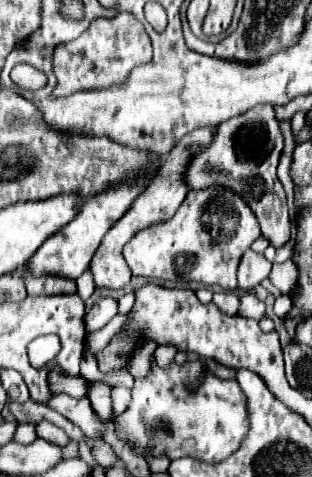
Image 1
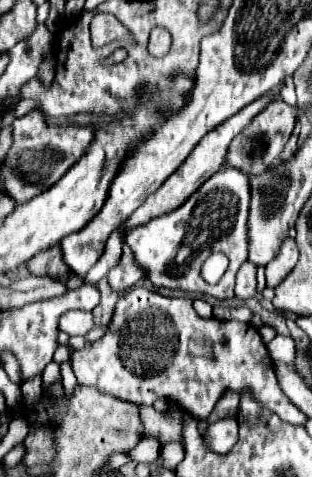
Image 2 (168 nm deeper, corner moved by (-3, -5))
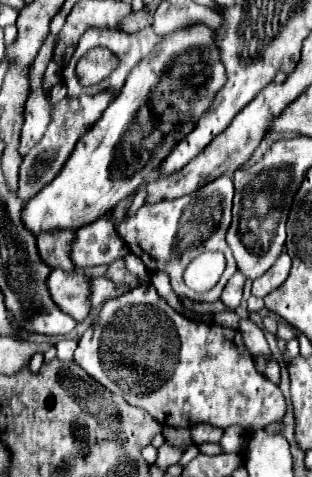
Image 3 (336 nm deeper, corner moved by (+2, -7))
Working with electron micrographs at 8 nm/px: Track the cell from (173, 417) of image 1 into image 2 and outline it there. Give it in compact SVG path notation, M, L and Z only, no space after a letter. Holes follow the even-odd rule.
M221 418L219 422L207 424L203 444L217 454L227 454L237 442L237 418Z

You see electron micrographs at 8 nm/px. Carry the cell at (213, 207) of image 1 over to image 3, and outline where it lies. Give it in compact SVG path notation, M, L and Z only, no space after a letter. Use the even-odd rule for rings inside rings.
M220 176L188 196L176 200L162 200L156 204L144 204L132 216L124 216L120 222L116 222L116 218L112 216L112 222L116 232L124 238L130 252L140 256L140 260L146 264L150 272L164 270L170 274L172 290L178 298L188 298L194 302L216 302L222 294L224 284L236 272L236 260L232 256L232 250L226 244L226 230L232 218L232 196L234 196L232 178ZM208 250L218 250L226 256L226 270L210 292L198 294L188 290L182 276L188 262Z

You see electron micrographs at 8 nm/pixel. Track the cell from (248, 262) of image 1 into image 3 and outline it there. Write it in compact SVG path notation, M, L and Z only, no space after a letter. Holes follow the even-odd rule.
M236 272L232 276L232 280L228 280L228 284L224 286L224 292L222 292L220 300L222 300L222 304L228 310L236 310L238 304L242 302L242 286L244 286L244 280L246 280L246 276L242 276L240 272Z

